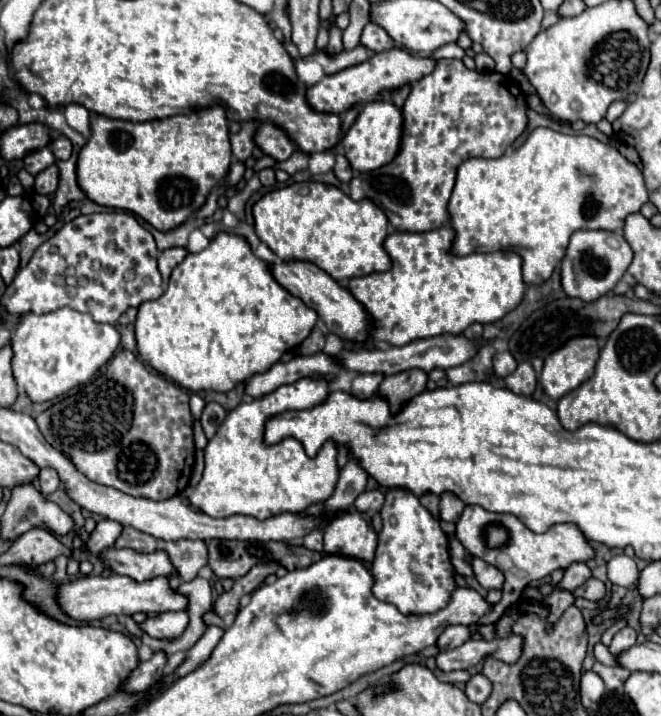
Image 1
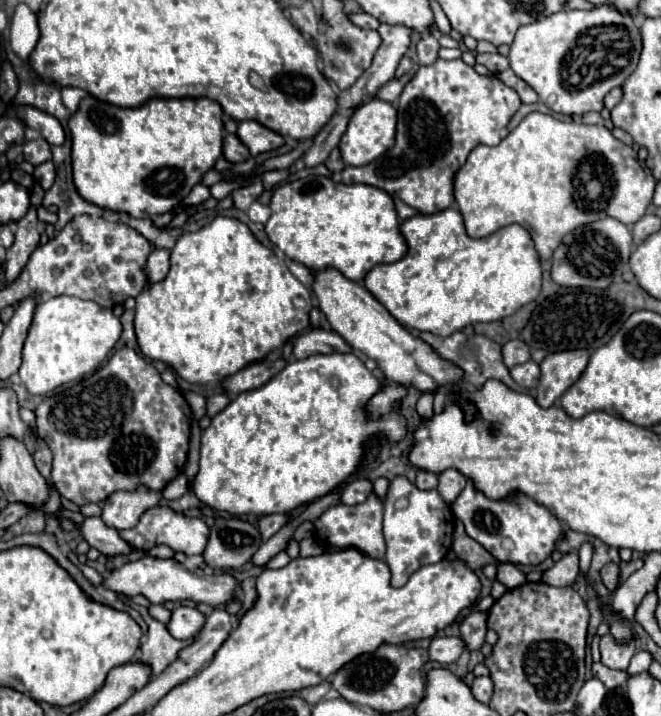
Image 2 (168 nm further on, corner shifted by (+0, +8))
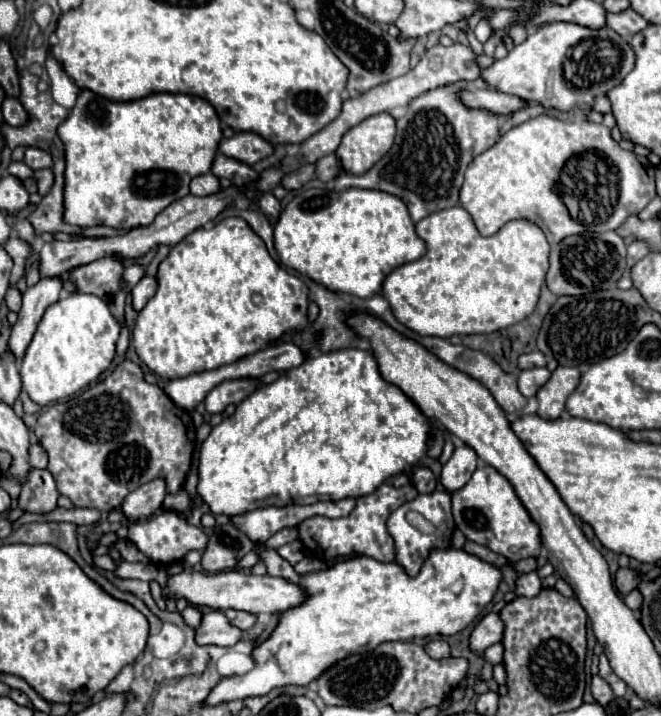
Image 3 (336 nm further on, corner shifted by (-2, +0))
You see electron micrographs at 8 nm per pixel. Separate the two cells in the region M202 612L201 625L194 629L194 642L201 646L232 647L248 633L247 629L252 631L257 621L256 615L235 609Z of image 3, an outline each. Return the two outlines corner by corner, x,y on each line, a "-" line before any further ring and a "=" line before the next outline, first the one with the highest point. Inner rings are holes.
207,609
202,612
201,625
194,629
194,642
196,644
228,648
245,636
245,633
237,626
230,625
225,612
=
228,609
225,612
225,616
230,625
237,626
237,628
242,630
245,634
248,633
247,629
252,631
255,622
257,621
256,615
235,609

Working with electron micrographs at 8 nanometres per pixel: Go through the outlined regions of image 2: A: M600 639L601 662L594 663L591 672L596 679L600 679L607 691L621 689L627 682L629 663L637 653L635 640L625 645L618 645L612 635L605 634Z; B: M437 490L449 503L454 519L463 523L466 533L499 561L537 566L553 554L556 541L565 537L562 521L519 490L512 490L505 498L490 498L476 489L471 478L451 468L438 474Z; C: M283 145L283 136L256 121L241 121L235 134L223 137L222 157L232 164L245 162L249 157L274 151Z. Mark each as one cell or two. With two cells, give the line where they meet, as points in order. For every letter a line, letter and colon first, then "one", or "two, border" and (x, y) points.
A: two, border (601, 661), (610, 668), (627, 670)
B: two, border (467, 478), (457, 497), (449, 504)
C: two, border (235, 133), (243, 144), (251, 155)

